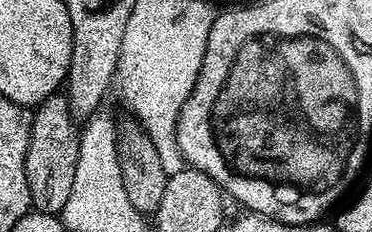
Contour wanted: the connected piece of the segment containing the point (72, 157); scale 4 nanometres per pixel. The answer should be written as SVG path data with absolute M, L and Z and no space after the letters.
M66 93L50 94L34 111L31 139L25 152L25 172L29 180L31 205L36 211L58 215L65 208L65 200L69 200L69 191L73 189L73 172L77 172L80 133L80 123L71 113Z

